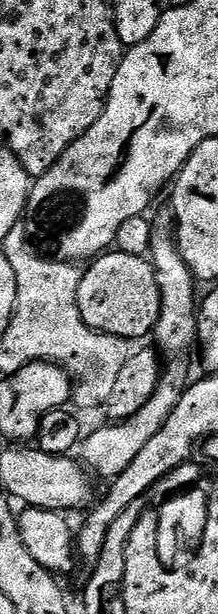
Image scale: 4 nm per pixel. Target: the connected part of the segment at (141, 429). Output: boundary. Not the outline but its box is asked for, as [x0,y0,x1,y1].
[80,213,200,480]

